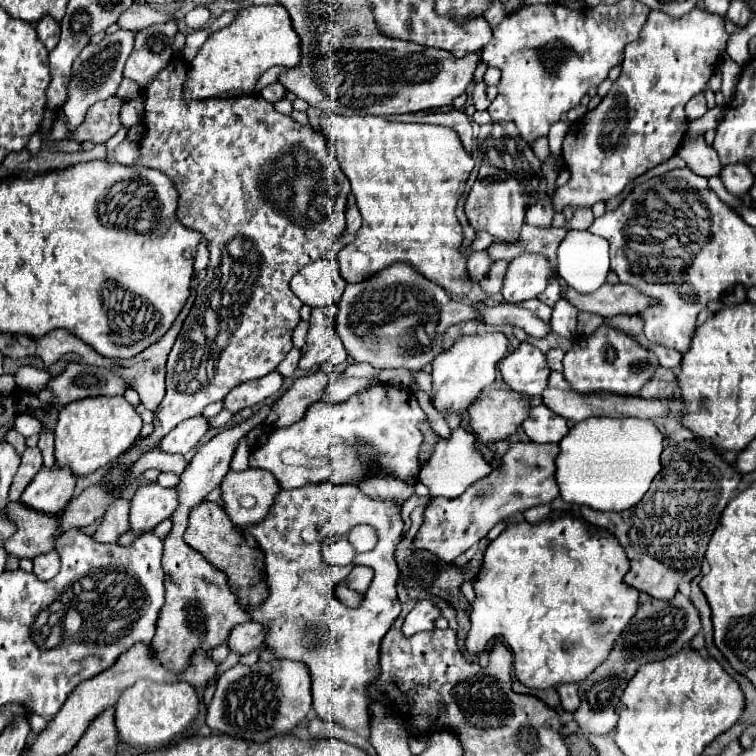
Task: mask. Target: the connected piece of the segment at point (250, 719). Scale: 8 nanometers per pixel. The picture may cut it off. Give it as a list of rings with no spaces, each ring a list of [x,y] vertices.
[[[272,660],[256,662],[254,666],[236,664],[218,678],[206,724],[220,734],[262,744],[276,734],[288,734],[302,718],[306,718],[310,708],[310,674],[302,662]]]

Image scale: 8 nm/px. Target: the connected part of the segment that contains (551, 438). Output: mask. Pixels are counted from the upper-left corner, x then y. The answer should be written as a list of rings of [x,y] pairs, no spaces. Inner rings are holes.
[[[536,406],[530,410],[528,418],[522,422],[524,432],[536,444],[544,442],[560,442],[564,434],[568,434],[568,422],[558,414],[552,414],[546,406]]]

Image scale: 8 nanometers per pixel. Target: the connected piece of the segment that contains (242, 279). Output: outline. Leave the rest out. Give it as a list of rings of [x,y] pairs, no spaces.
[[[174,56],[172,62],[168,62],[168,66],[164,70],[160,70],[160,74],[154,78],[154,82],[150,82],[144,88],[144,134],[140,138],[140,156],[136,160],[136,164],[146,166],[146,168],[154,168],[164,172],[172,182],[174,188],[180,192],[180,202],[178,202],[178,220],[190,228],[200,232],[206,242],[208,242],[208,250],[210,250],[210,264],[208,264],[208,274],[206,278],[198,284],[196,288],[196,300],[194,306],[188,314],[188,318],[182,324],[182,330],[172,346],[172,352],[168,356],[168,364],[166,364],[166,396],[160,402],[160,406],[154,412],[154,430],[136,440],[136,444],[124,452],[118,462],[108,470],[108,474],[104,476],[104,486],[108,490],[118,490],[130,484],[128,480],[128,470],[132,466],[132,462],[136,462],[136,458],[140,458],[140,454],[144,454],[144,450],[154,450],[160,440],[174,428],[178,426],[182,420],[192,418],[192,416],[200,416],[204,406],[212,404],[212,402],[220,402],[234,386],[254,380],[254,378],[262,378],[270,372],[276,370],[276,366],[284,360],[284,356],[290,352],[292,348],[292,330],[296,328],[296,324],[300,322],[300,308],[302,302],[294,296],[294,292],[290,290],[290,280],[292,276],[302,270],[306,264],[324,258],[326,252],[332,248],[334,240],[344,232],[346,228],[346,198],[350,194],[350,182],[346,178],[346,174],[340,170],[340,164],[336,162],[336,154],[334,150],[328,146],[328,140],[324,138],[324,134],[312,130],[310,126],[302,126],[298,122],[294,122],[290,116],[280,114],[274,110],[274,106],[270,102],[266,102],[262,96],[240,96],[240,98],[208,98],[208,100],[192,100],[186,102],[182,98],[182,84],[186,78],[186,60],[182,56]]]

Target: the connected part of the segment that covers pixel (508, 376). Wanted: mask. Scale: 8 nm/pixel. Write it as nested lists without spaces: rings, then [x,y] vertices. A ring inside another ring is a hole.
[[[522,342],[512,354],[502,358],[498,370],[514,392],[528,398],[540,396],[540,392],[548,386],[550,368],[546,366],[546,358],[536,346],[528,342]]]

